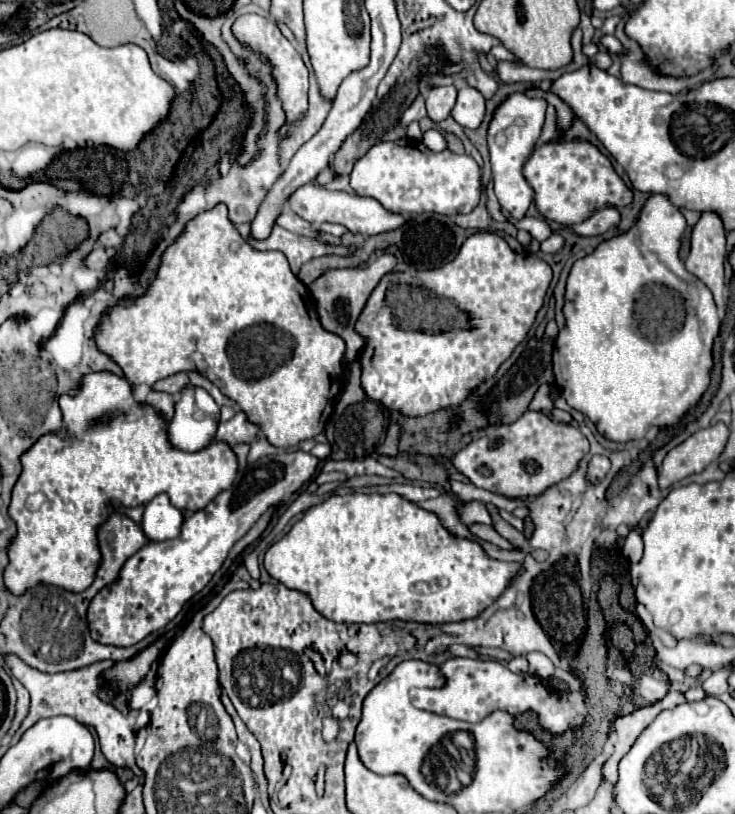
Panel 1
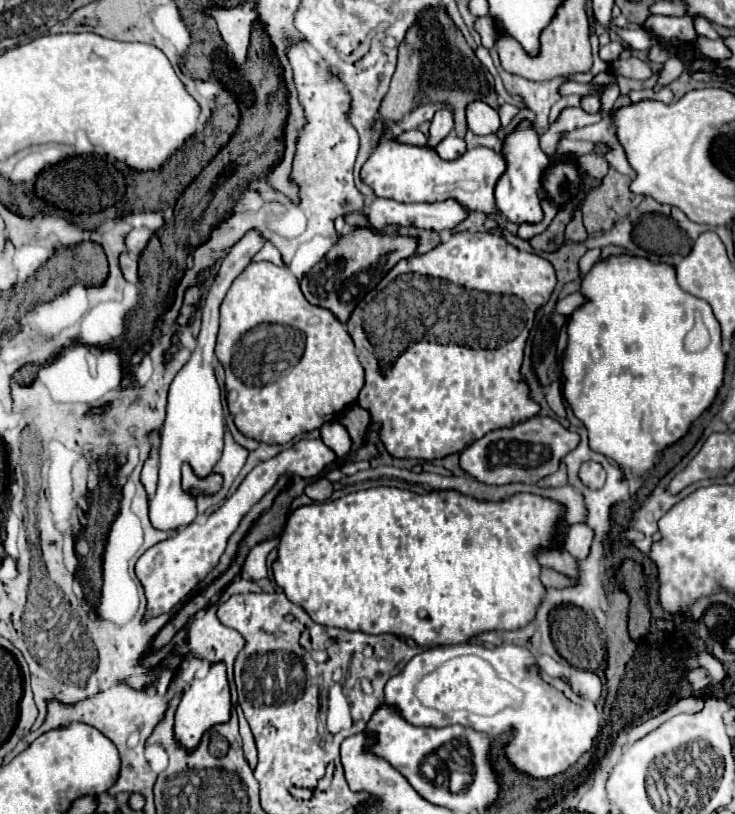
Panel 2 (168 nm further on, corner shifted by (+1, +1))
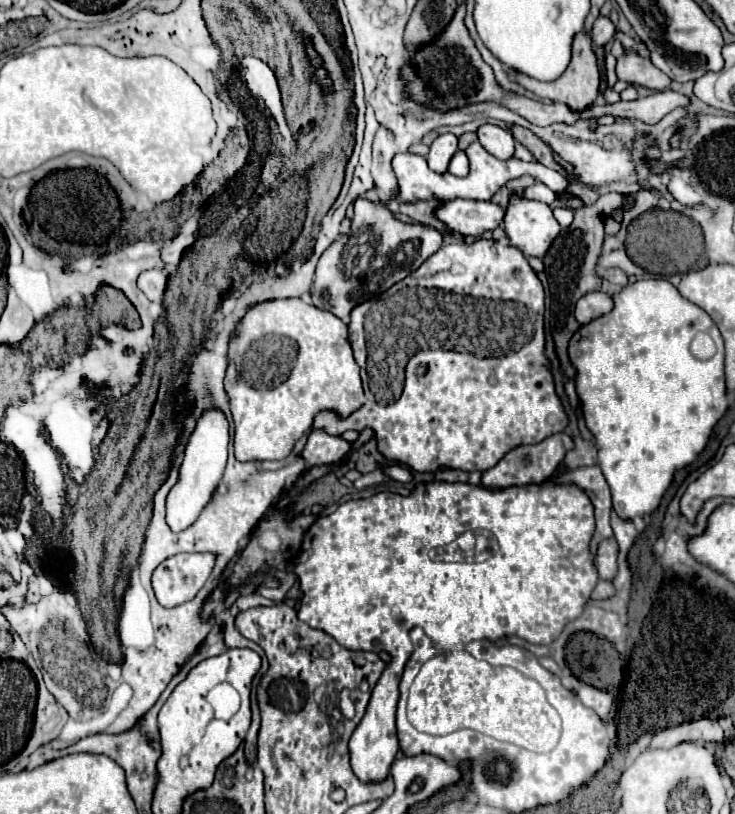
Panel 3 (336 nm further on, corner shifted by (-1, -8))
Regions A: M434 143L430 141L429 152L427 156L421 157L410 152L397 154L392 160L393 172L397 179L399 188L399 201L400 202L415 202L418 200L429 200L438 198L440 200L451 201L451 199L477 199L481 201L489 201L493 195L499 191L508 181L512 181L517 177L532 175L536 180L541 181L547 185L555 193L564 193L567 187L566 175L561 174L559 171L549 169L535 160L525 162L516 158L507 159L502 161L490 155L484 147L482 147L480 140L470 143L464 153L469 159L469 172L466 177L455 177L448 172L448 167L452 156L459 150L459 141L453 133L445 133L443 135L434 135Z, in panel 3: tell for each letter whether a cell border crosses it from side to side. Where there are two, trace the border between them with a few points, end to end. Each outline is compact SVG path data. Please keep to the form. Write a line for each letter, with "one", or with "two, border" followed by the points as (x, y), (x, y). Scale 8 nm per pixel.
A: two, border (425, 157), (426, 164), (432, 170), (438, 173), (447, 172)

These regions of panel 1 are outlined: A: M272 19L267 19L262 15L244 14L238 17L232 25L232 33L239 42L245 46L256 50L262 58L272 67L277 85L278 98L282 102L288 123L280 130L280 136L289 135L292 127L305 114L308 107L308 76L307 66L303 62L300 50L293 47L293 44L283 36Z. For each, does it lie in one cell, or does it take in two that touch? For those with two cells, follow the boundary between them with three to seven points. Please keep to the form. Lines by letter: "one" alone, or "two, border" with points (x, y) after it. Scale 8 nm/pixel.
A: one

